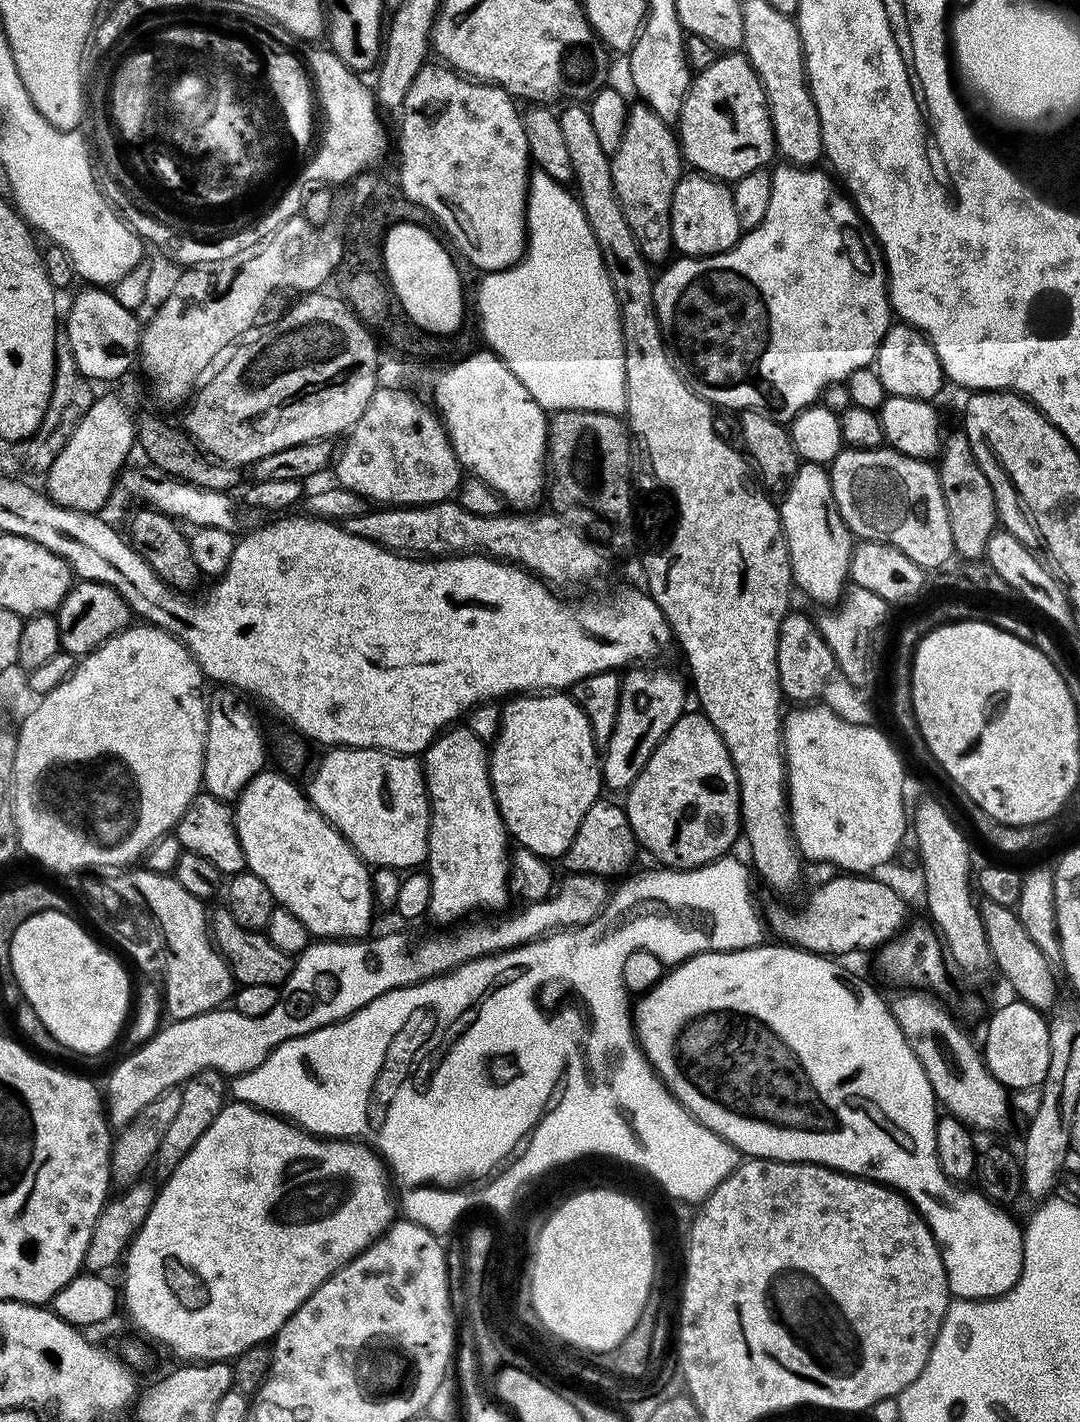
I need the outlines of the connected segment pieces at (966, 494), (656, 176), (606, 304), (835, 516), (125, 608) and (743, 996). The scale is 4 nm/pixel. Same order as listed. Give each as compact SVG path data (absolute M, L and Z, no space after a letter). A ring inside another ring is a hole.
M956 430L949 436L947 433L943 437L936 473L946 502L946 514L950 518L953 553L960 556L961 561L983 561L990 538L998 531L996 499L990 478L982 474L982 466L978 466L978 458L974 458L974 450L970 450L970 442L963 430Z
M636 102L628 109L626 130L622 138L622 146L611 153L612 177L614 178L614 194L618 194L618 202L622 206L622 214L626 214L626 222L630 222L630 230L649 262L667 261L673 255L672 231L670 230L670 206L674 186L678 186L682 175L682 153L677 133L667 120L658 118L650 105Z
M536 170L528 182L528 246L513 268L490 272L476 292L480 328L489 349L526 386L549 413L564 409L579 412L623 413L626 409L626 366L618 302L606 274L594 230L586 222L579 199L550 174Z
M801 463L792 483L779 501L780 525L788 542L788 557L792 563L792 579L812 600L832 606L845 595L849 583L848 567L852 558L854 537L842 514L836 509L832 493L832 477L827 467Z
M93 580L73 583L64 601L55 613L60 635L60 647L77 658L83 658L95 648L101 648L109 638L129 627L130 609L128 603L110 586Z
M780 942L761 943L755 948L743 948L737 952L700 952L697 956L687 957L676 969L665 971L664 977L656 984L656 987L643 993L639 997L640 1000L635 1001L634 1007L631 1009L632 1022L636 1030L636 1040L640 1044L640 1049L644 1051L644 1057L651 1062L652 1068L660 1075L660 1080L670 1090L670 1094L688 1111L695 1120L702 1122L702 1126L706 1126L714 1134L718 1134L728 1144L736 1149L737 1153L743 1154L748 1158L757 1160L781 1160L782 1162L790 1162L791 1164L821 1164L832 1169L833 1172L845 1172L848 1176L862 1176L866 1180L874 1180L877 1184L884 1184L887 1188L894 1188L902 1193L904 1197L912 1203L916 1208L918 1215L928 1223L928 1228L934 1234L938 1250L942 1254L942 1262L946 1266L946 1278L948 1279L949 1293L957 1300L992 1300L995 1296L1001 1296L1011 1290L1018 1278L1022 1274L1022 1266L1024 1265L1024 1228L1016 1225L1014 1217L1008 1213L1007 1207L1001 1206L988 1199L983 1192L973 1190L967 1192L967 1187L961 1186L957 1181L952 1180L944 1173L942 1166L938 1162L938 1154L936 1153L936 1143L932 1137L932 1129L934 1127L934 1113L938 1108L938 1101L934 1090L930 1086L930 1078L926 1078L926 1070L922 1070L922 1066L918 1062L918 1058L914 1058L914 1050L910 1050L910 1046L906 1042L906 1038L902 1034L902 1030L898 1026L898 1022L894 1018L892 1009L887 999L880 997L880 992L876 988L871 988L866 981L860 976L855 976L852 972L847 972L835 959L827 956L819 956L817 952L806 952L803 948L795 946L785 946Z

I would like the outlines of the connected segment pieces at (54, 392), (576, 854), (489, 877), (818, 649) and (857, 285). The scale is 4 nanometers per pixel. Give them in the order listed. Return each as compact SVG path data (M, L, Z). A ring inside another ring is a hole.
M57 347L52 381L51 396L42 422L39 423L39 429L34 435L28 436L26 440L19 441L15 445L21 465L25 469L30 468L40 474L47 473L55 458L65 448L65 443L78 428L78 423L84 416L85 405L92 404L96 397L95 390L92 390L93 383L80 372L78 363L75 362L74 351L70 347Z
M601 798L594 801L590 810L586 810L578 825L578 834L574 834L574 842L570 842L563 854L562 863L568 867L569 873L577 876L609 878L618 875L631 862L635 852L638 852L636 835L623 803L615 804L612 800Z
M467 726L449 727L441 732L434 743L422 754L424 780L428 783L428 801L432 804L426 861L426 871L432 883L428 910L431 919L436 919L440 923L437 925L440 926L455 925L467 917L464 916L467 912L476 912L479 908L504 910L509 907L507 904L510 837L502 814L498 810L498 802L494 798L492 779L488 769L489 755L489 745L483 744L478 734L474 734Z
M796 610L789 611L782 618L776 643L776 661L778 662L778 678L780 691L792 702L816 702L824 695L824 687L833 672L837 671L836 660L832 656L830 646L822 638L817 621Z
M787 162L781 165L780 169L772 172L770 206L760 225L745 231L739 242L728 252L719 252L716 256L680 256L673 259L667 265L669 268L661 276L659 273L655 277L654 302L664 343L680 369L681 376L703 400L713 406L721 404L724 408L764 412L775 420L791 422L802 410L813 407L830 385L845 383L855 371L869 367L875 361L884 335L893 323L894 313L888 302L888 272L884 268L884 256L876 243L876 237L864 223L855 204L841 191L837 181L827 171L819 172L821 169L816 166L797 166Z

